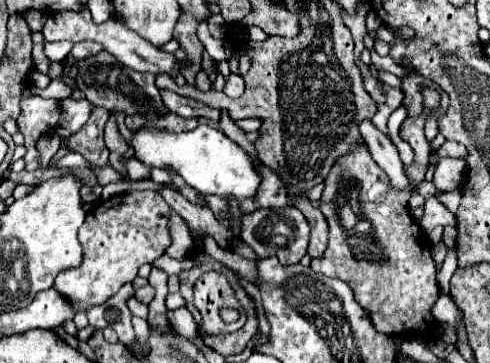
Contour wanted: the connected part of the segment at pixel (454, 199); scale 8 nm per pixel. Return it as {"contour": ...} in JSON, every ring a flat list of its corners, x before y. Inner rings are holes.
{"contour":[[455,190,455,192,447,192,447,194,439,194,439,200,447,206,447,210,451,210,455,214,461,204,461,192]]}

